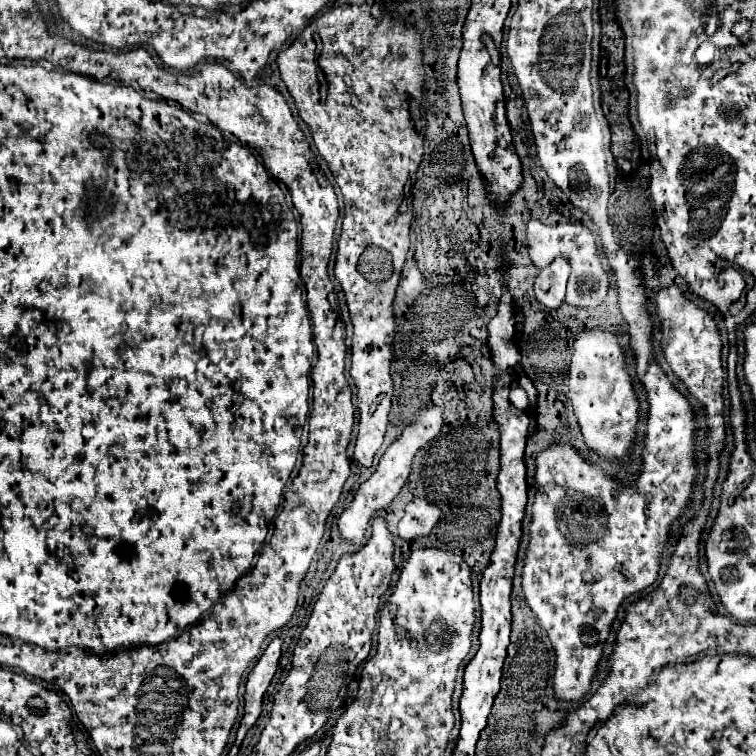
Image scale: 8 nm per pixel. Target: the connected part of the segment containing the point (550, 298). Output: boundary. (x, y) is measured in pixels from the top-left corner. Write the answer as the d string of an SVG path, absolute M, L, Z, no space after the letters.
M555 258L535 280L535 296L547 308L559 308L565 302L565 284L569 278L569 264L565 258Z

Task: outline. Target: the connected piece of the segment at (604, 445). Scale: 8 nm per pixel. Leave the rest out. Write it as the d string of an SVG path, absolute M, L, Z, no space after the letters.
M591 330L577 336L569 366L569 400L579 420L585 444L607 460L623 460L635 434L639 404L631 378L623 368L623 354L617 338L609 332Z

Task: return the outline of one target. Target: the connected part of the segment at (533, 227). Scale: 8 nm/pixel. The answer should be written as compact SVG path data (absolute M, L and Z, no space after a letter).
M530 220L526 227L526 235L529 256L537 268L539 268L539 252L551 252L551 258L547 258L547 262L559 256L559 224L545 226L539 220Z

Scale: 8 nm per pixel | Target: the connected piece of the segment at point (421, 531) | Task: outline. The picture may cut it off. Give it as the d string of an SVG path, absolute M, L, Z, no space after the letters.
M415 498L405 506L405 516L397 524L397 536L401 540L427 536L439 518L441 510L435 504L429 504L425 498Z

